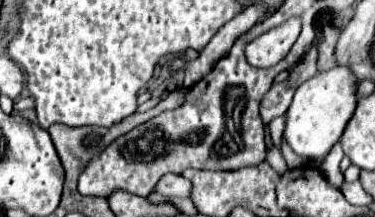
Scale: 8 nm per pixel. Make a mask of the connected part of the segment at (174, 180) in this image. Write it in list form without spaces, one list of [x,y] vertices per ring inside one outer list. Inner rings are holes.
[[[166,174],[160,178],[152,192],[166,198],[190,198],[190,180],[182,178],[180,174]]]

